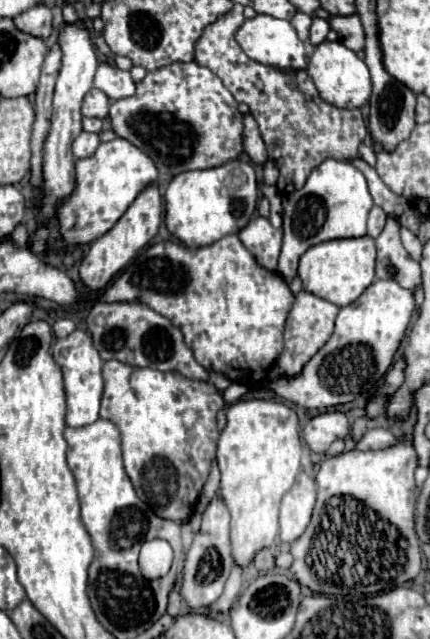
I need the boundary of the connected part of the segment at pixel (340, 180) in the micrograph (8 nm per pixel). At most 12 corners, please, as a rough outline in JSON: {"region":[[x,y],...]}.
{"region":[[325,159],[283,197],[277,273],[329,239],[363,237],[373,199],[351,163]]}

